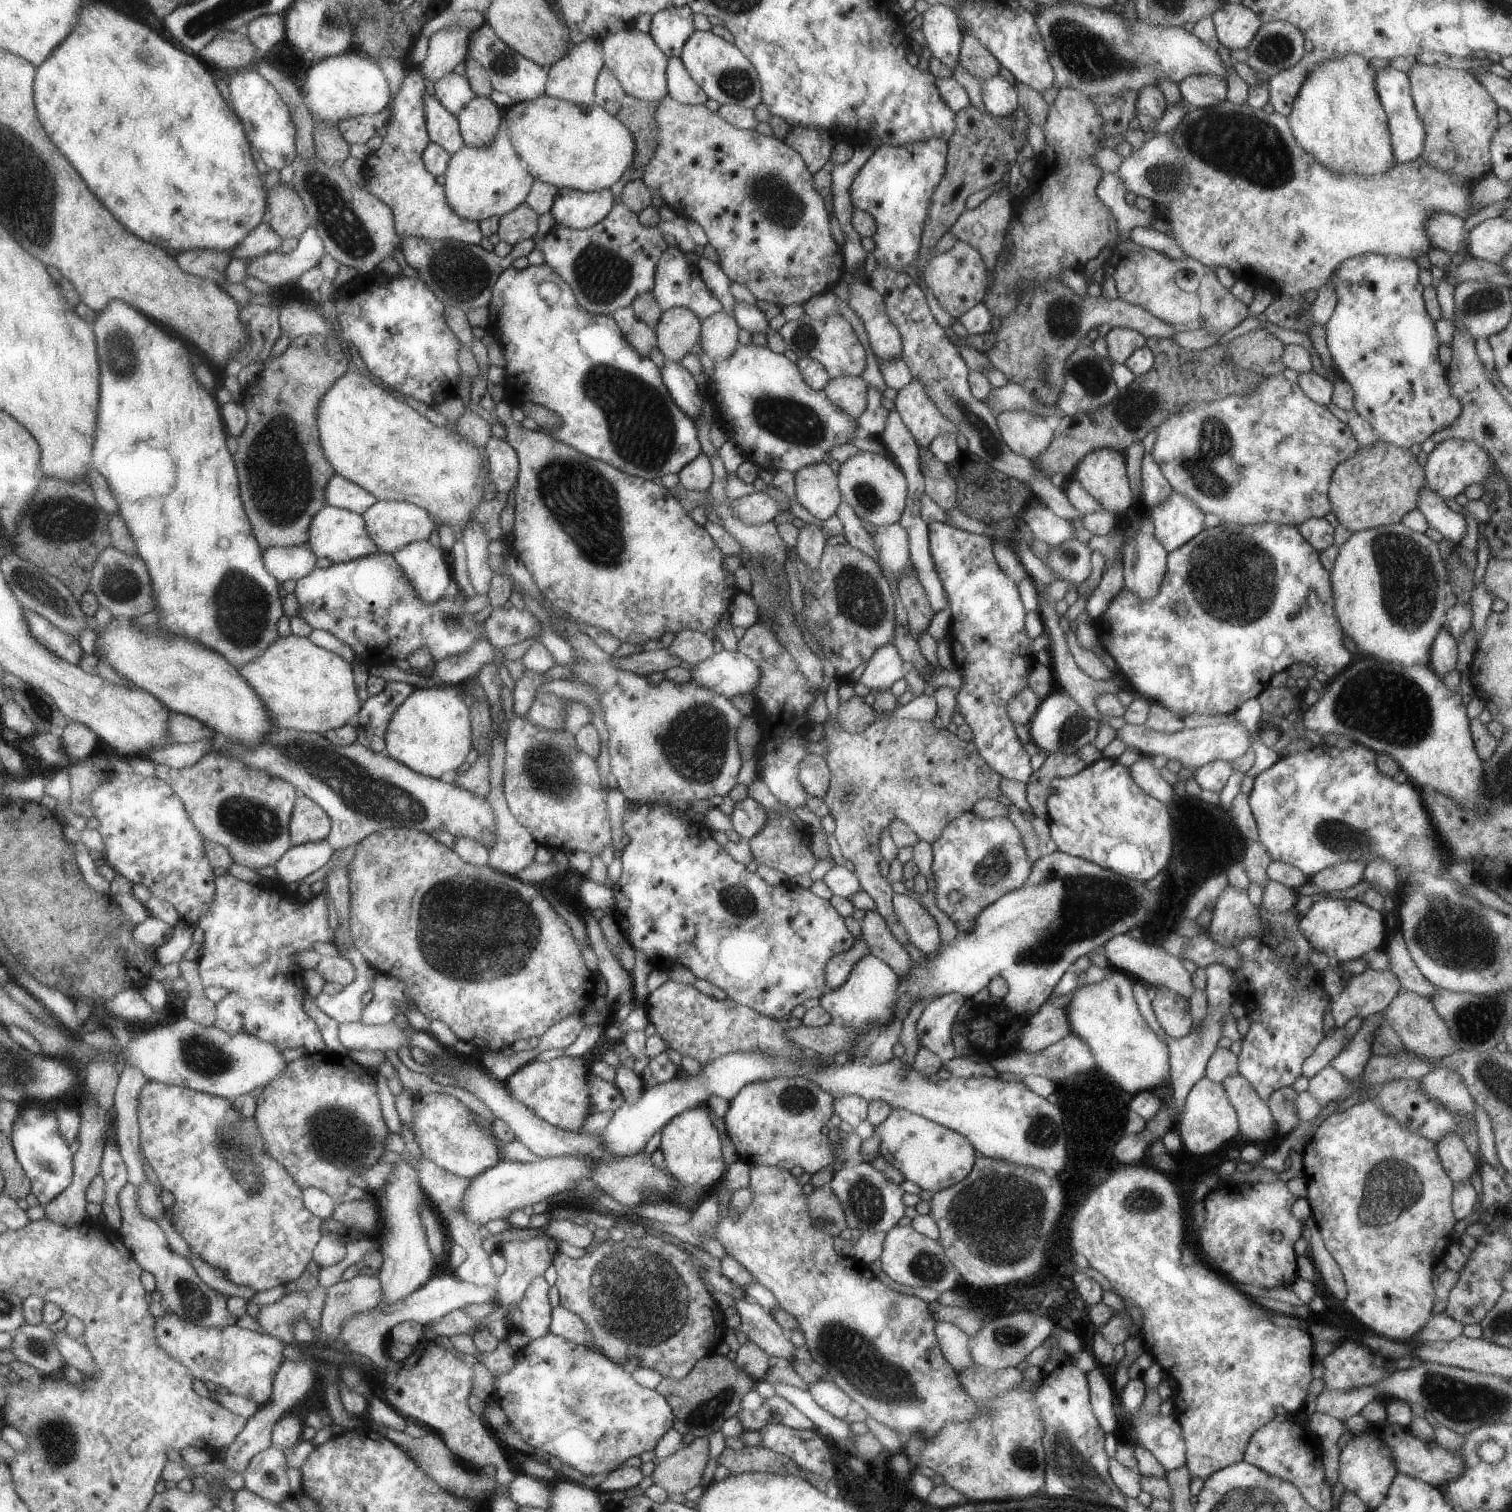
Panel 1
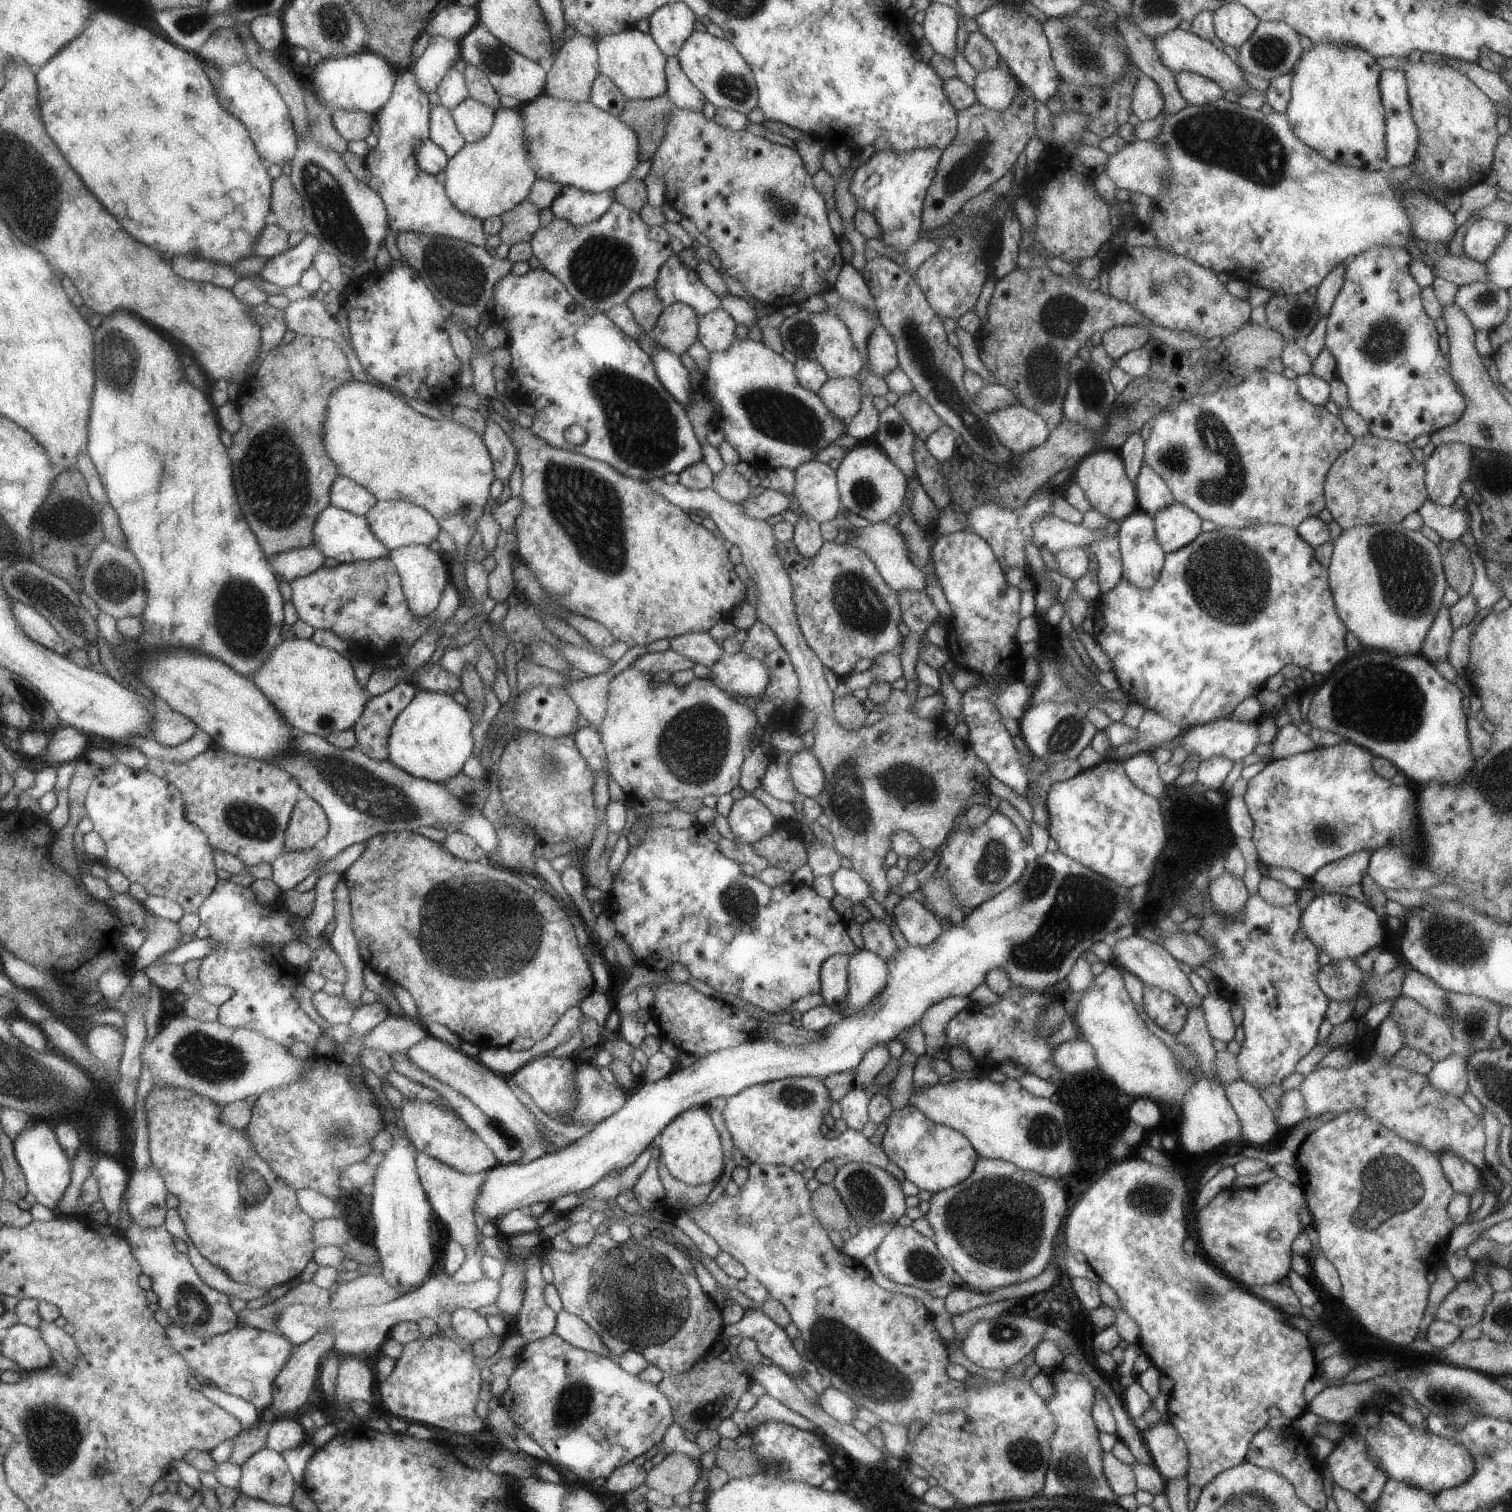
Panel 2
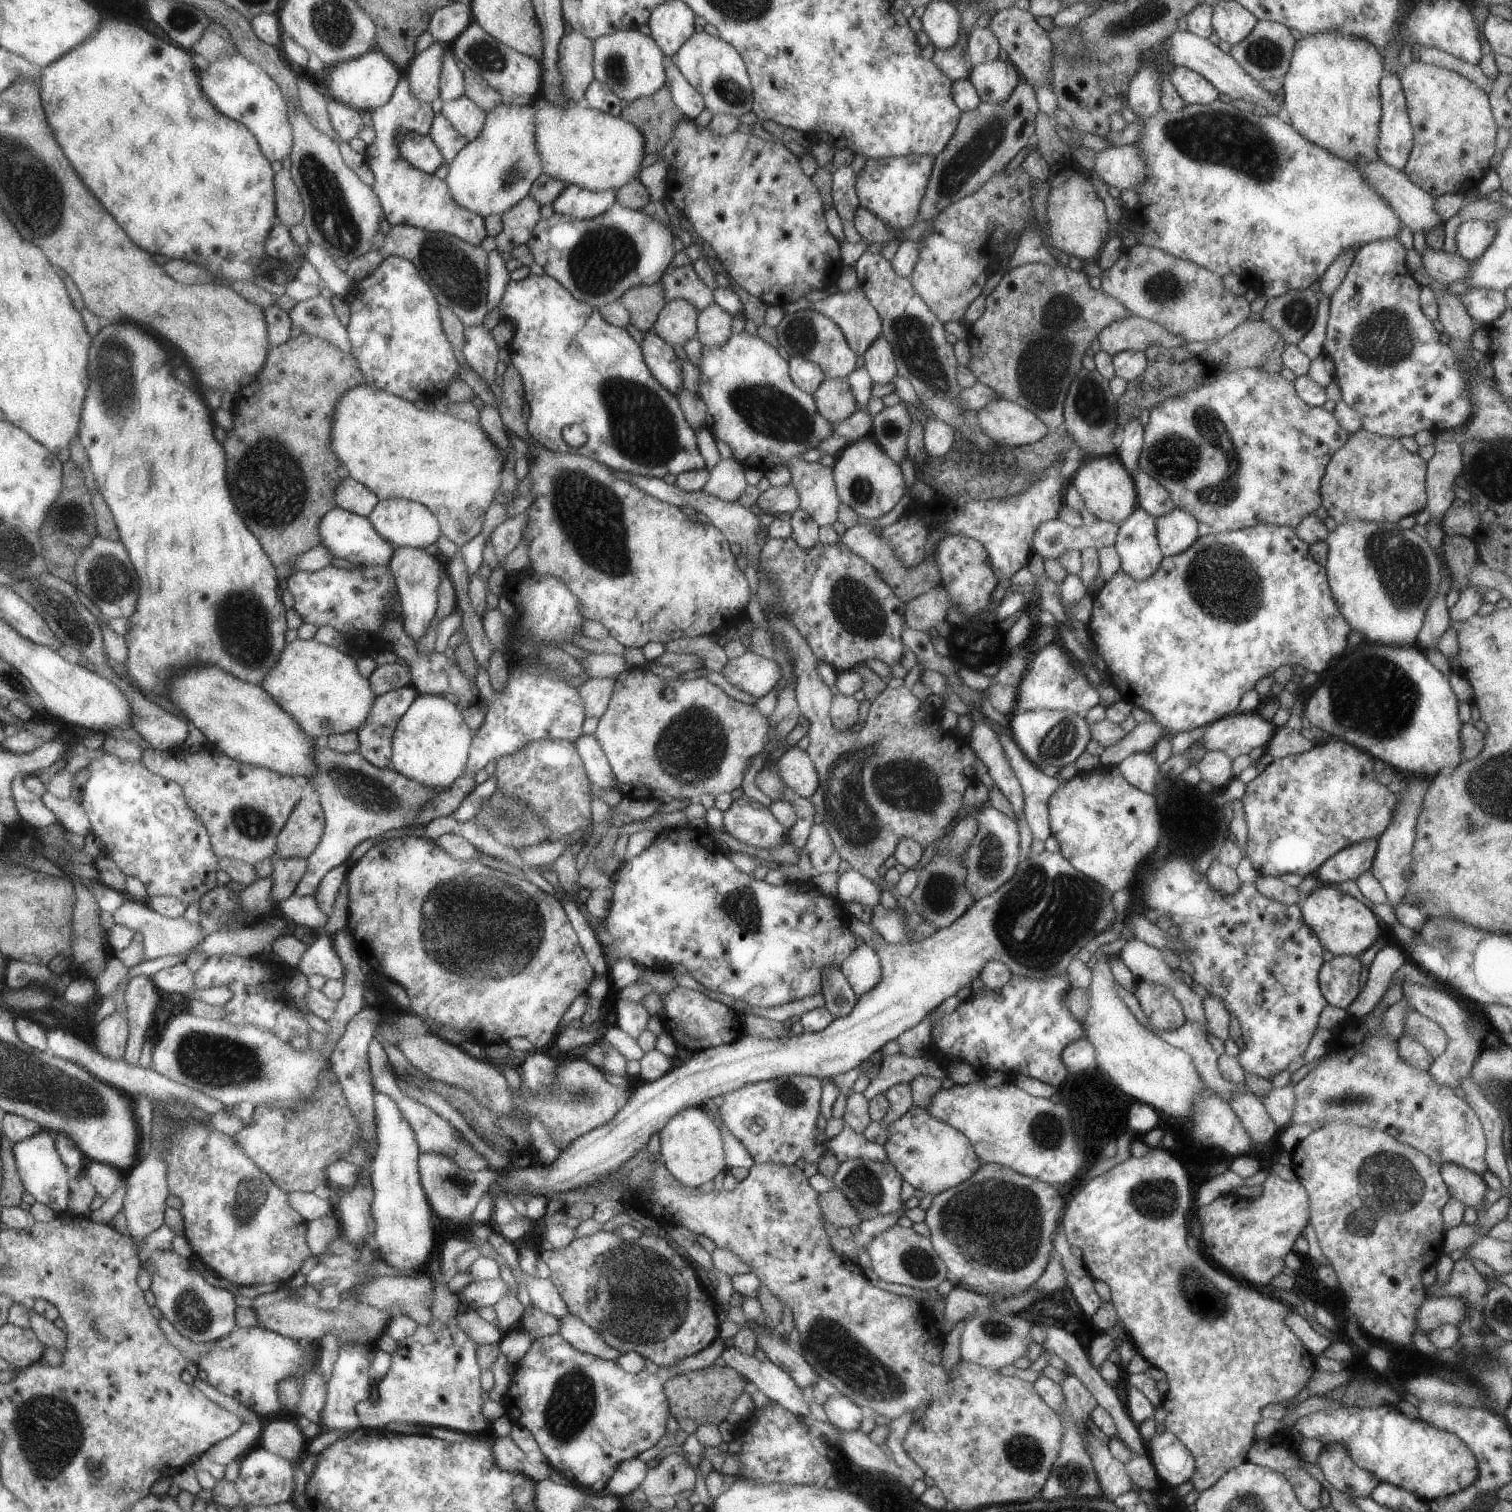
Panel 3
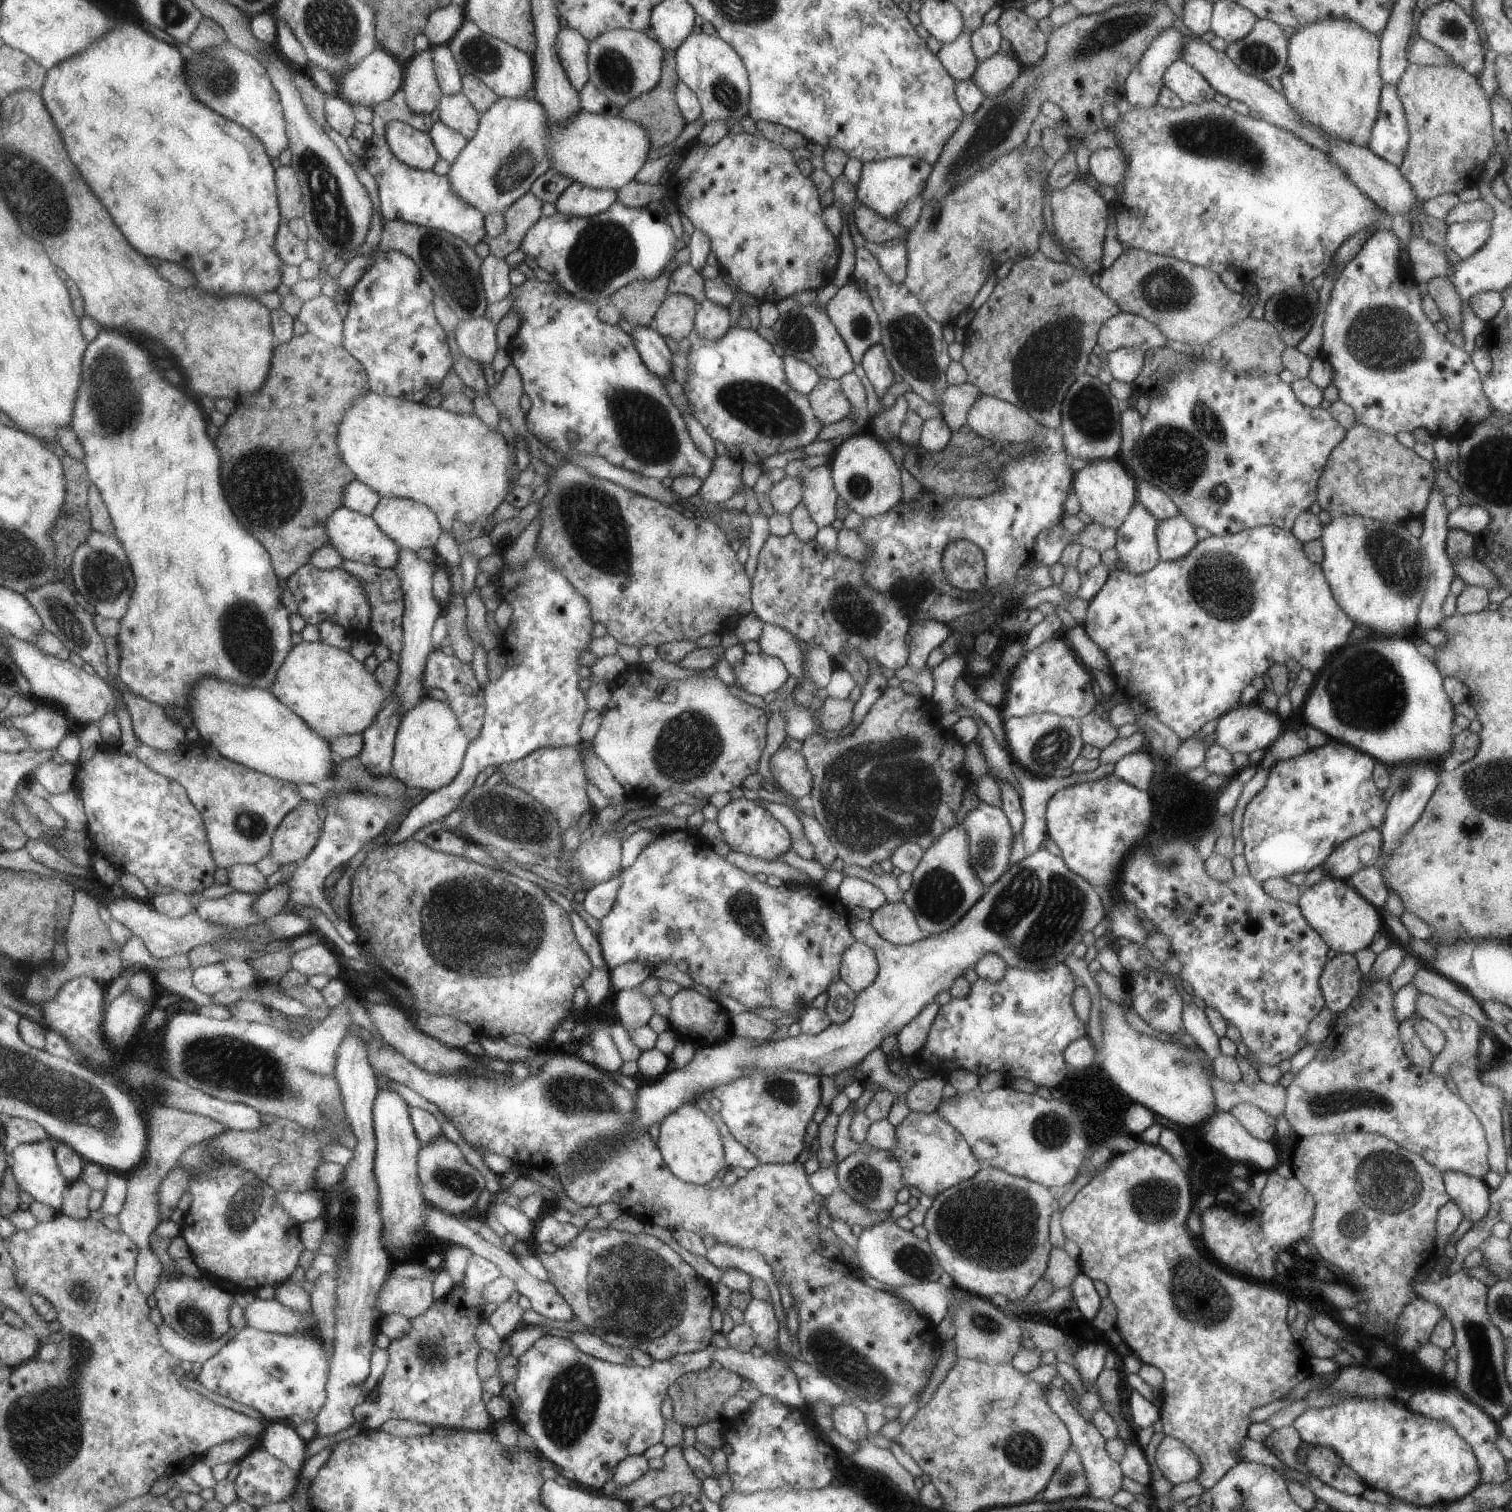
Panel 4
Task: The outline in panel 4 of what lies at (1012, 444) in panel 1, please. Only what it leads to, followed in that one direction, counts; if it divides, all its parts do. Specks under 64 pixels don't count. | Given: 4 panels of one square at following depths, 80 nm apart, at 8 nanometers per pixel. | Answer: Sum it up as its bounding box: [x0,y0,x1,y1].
[967,394,1041,444]

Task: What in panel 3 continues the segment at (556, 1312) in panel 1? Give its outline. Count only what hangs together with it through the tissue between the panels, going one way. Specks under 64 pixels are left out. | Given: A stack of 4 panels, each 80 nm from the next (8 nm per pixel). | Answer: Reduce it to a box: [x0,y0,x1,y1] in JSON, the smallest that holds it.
[559,1313,621,1361]

